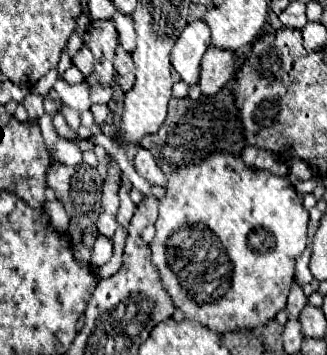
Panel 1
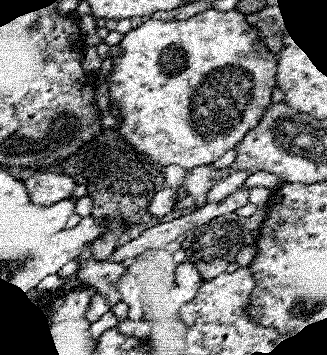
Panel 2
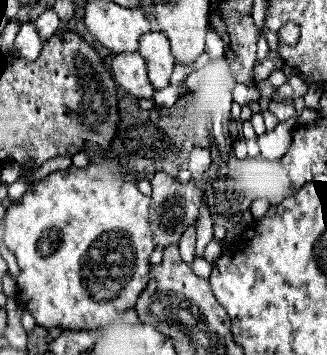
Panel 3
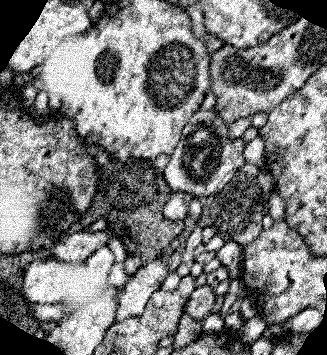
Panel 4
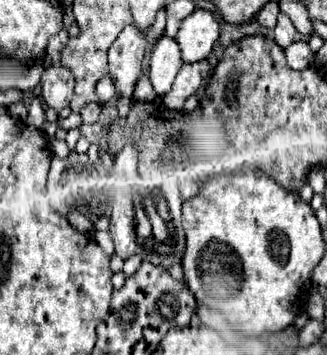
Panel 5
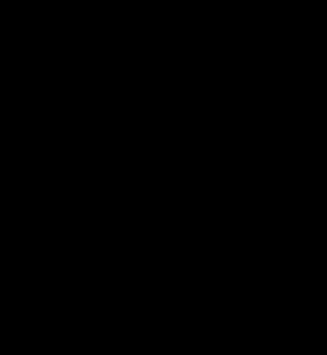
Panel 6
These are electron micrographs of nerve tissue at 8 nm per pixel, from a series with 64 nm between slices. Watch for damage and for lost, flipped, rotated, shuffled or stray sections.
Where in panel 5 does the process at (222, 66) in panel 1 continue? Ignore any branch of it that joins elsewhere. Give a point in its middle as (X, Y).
(192, 77)

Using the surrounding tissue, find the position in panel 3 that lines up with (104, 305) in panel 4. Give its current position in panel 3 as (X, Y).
(188, 38)

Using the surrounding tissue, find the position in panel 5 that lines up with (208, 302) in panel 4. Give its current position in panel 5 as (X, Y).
(54, 93)

